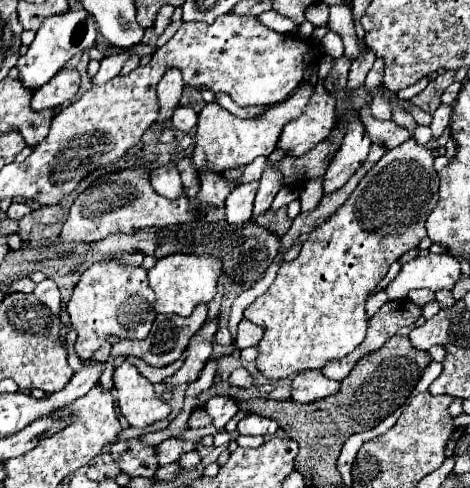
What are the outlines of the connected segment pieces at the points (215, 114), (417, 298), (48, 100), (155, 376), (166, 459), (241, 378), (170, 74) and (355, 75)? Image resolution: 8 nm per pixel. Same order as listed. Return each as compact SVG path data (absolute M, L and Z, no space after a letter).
M302 84L286 102L280 102L264 112L264 118L236 118L228 110L220 108L218 104L206 104L200 112L198 128L196 128L196 146L192 152L192 160L196 168L208 166L210 170L224 172L228 168L250 164L258 156L269 156L276 148L278 138L287 124L304 112L304 106L308 104L308 98L312 96L312 90L316 90L310 84Z
M428 288L410 290L410 292L408 292L408 298L410 298L414 304L418 304L418 306L424 306L426 302L434 300L434 292L432 292L432 290L428 290Z
M62 68L50 82L40 86L32 96L32 108L36 112L44 108L56 108L70 102L80 86L80 74L76 70Z
M183 353L176 362L160 368L150 366L144 362L144 360L130 355L127 356L126 361L135 366L140 374L142 374L142 376L147 378L150 382L160 383L165 378L175 374L182 367L185 359L186 353Z
M168 438L164 442L160 442L156 446L156 460L158 460L158 466L166 466L166 464L172 464L180 458L180 454L184 452L190 452L190 450L196 450L196 444L192 442L184 442L184 440L178 440L178 438Z
M238 368L238 370L232 372L230 382L232 382L234 386L238 386L238 388L246 388L246 386L252 386L252 376L250 376L244 368Z
M168 68L164 72L164 78L158 82L158 102L160 102L160 116L156 120L158 124L162 124L172 116L172 110L178 106L182 88L184 88L184 82L182 82L180 70Z
M366 48L366 52L362 52L362 54L352 62L350 76L348 76L348 90L354 90L354 88L358 88L358 86L364 84L364 78L366 78L366 74L368 74L368 70L372 68L374 58L376 58L376 54L372 54L372 50Z

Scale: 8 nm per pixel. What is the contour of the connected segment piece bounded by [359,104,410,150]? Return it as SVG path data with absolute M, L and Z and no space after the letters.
M368 104L362 106L359 110L360 119L365 128L368 128L368 134L370 134L370 140L374 144L380 144L384 146L386 150L402 144L404 140L410 138L410 132L404 128L404 126L397 125L393 120L374 120L370 114L368 114Z

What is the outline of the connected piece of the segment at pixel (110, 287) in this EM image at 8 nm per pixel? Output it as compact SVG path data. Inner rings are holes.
M104 260L104 262L96 262L92 264L82 276L80 282L76 284L72 298L68 302L68 314L70 314L70 322L78 334L76 338L76 354L82 360L90 360L92 354L106 342L106 336L118 336L118 338L132 338L132 340L142 340L148 336L148 330L152 328L152 322L156 318L156 314L152 314L152 304L154 304L154 292L148 286L146 280L146 270L140 266L120 266L112 260Z

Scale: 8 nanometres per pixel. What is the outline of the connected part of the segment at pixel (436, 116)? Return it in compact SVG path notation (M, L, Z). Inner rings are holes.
M440 104L440 106L436 108L436 112L432 114L430 130L432 130L432 136L434 136L434 138L438 138L438 136L446 130L446 126L448 126L448 122L450 122L450 112L452 112L452 106Z

